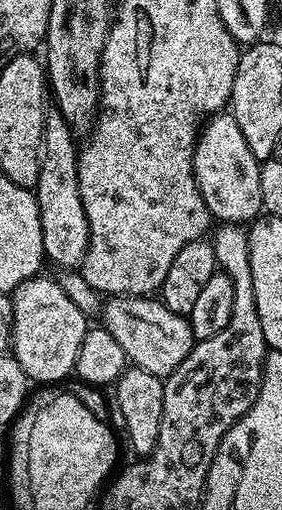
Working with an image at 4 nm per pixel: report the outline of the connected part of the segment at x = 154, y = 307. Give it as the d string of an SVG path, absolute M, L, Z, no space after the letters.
M120 295L107 298L100 312L100 323L108 333L112 333L112 337L116 337L120 349L124 349L133 366L159 377L172 374L180 361L188 357L196 342L189 318L172 313L172 309L165 307L158 297Z

